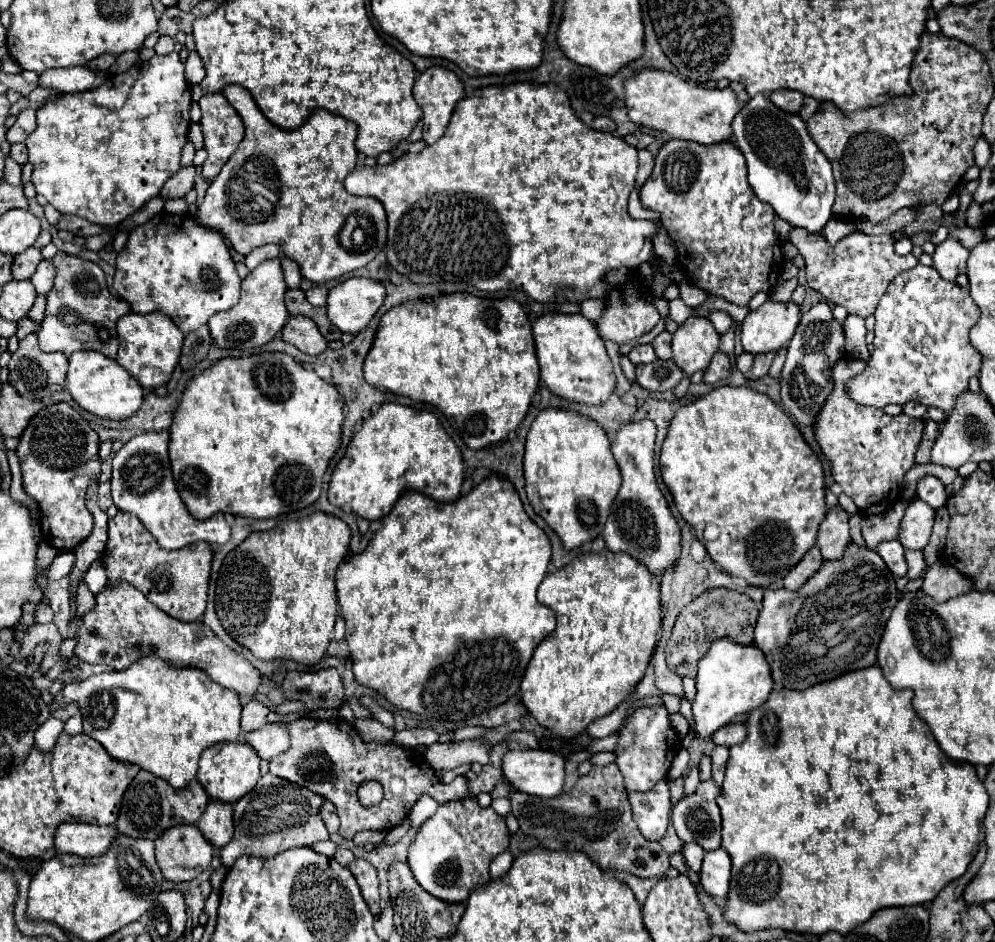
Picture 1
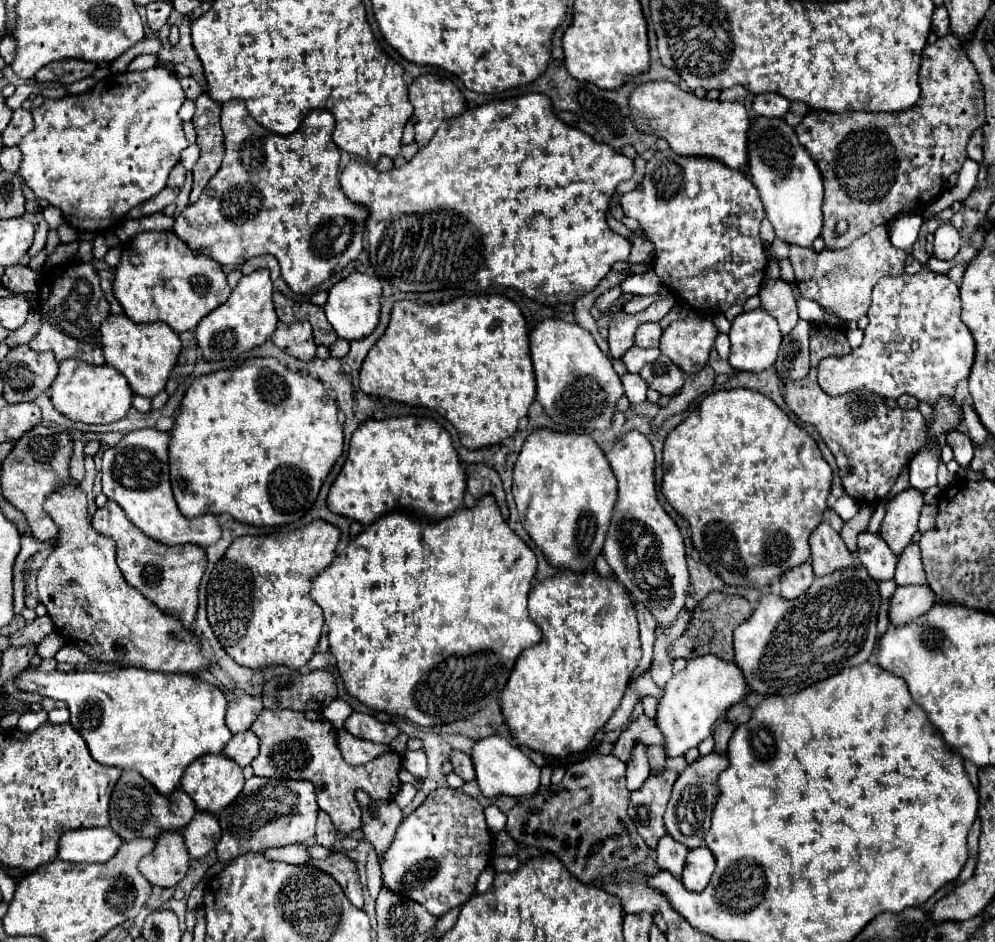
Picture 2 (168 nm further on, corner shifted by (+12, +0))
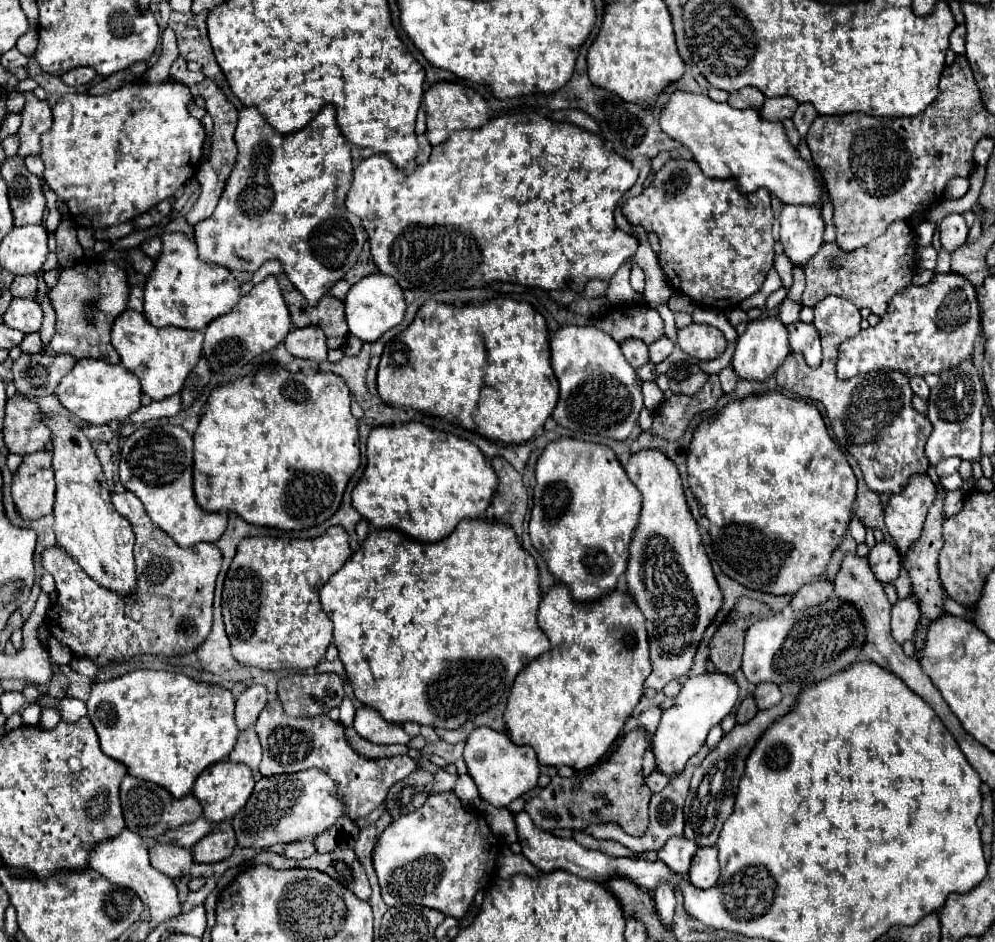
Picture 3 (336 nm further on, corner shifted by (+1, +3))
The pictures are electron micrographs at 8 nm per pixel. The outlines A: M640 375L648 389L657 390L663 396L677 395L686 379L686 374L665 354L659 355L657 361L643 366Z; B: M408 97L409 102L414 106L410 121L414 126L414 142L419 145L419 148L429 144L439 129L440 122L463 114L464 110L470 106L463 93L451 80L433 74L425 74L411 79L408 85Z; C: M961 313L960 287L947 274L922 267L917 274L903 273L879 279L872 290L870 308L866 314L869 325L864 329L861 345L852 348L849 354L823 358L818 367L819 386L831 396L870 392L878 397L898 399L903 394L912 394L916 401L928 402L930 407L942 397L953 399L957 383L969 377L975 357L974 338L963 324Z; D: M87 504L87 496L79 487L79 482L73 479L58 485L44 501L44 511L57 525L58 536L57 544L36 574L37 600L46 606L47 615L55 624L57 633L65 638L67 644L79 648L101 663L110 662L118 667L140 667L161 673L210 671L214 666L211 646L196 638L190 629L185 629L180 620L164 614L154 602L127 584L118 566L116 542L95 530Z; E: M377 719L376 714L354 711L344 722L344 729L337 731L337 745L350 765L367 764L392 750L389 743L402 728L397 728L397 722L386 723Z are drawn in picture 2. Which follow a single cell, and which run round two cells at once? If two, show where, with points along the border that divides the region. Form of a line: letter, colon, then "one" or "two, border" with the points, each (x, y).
A: one
B: one
C: one
D: one
E: two, border (344, 729), (359, 738), (388, 745)

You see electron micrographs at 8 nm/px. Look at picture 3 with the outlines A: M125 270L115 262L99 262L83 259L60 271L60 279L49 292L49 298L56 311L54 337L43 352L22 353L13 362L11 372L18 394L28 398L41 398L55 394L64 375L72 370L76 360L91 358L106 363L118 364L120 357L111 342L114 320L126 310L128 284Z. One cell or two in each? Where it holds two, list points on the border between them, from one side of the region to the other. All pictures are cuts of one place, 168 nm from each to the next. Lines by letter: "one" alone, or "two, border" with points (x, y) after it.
A: two, border (43, 352), (52, 355), (66, 353), (77, 359)

